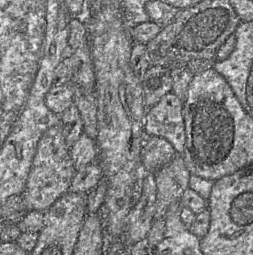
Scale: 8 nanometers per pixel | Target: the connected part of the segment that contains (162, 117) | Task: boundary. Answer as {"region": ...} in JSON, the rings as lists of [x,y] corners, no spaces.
{"region":[[[170,92],[155,106],[148,108],[144,118],[145,137],[165,139],[178,155],[183,155],[186,142],[183,105],[184,103]]]}

